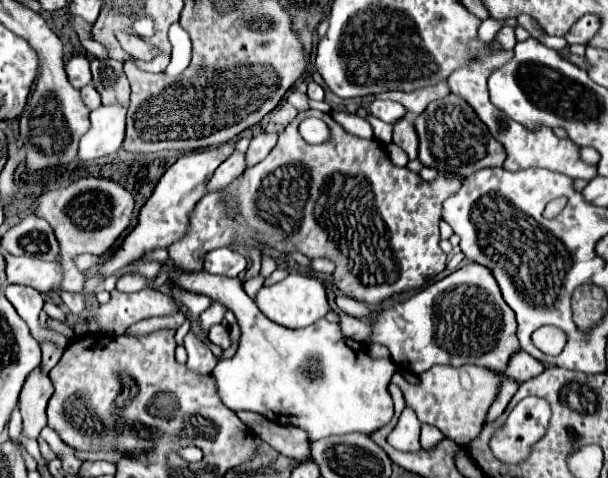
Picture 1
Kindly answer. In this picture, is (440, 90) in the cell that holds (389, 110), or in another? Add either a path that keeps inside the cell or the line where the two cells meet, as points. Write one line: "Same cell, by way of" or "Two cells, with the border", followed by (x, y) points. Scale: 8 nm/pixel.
Two cells, with the border (376, 97), (380, 100), (391, 100), (397, 101), (397, 103), (401, 103), (401, 105), (404, 105), (410, 111), (411, 115)

